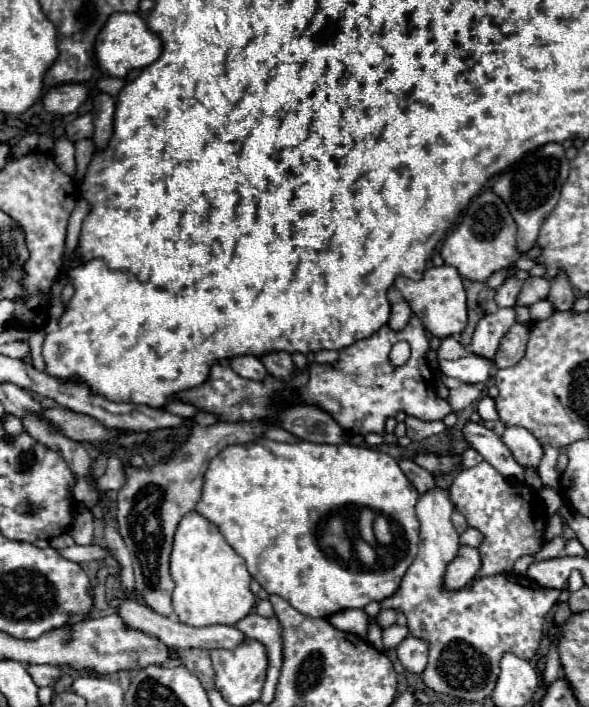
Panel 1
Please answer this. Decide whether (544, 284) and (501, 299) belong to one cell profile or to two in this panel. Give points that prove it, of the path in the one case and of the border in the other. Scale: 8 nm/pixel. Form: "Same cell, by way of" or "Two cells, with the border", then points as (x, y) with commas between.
Two cells, with the border (517, 304), (518, 295), (520, 295), (523, 282)

